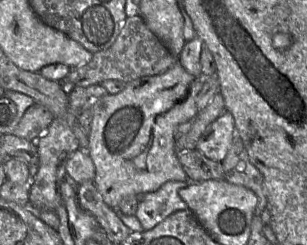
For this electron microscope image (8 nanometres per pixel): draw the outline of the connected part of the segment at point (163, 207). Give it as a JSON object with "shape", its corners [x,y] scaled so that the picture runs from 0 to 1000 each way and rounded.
{"shape":[[[544,739],[515,776],[459,796],[440,882],[466,935],[495,935],[564,865],[609,857],[612,837],[583,800],[583,776],[629,743],[651,739]]]}

